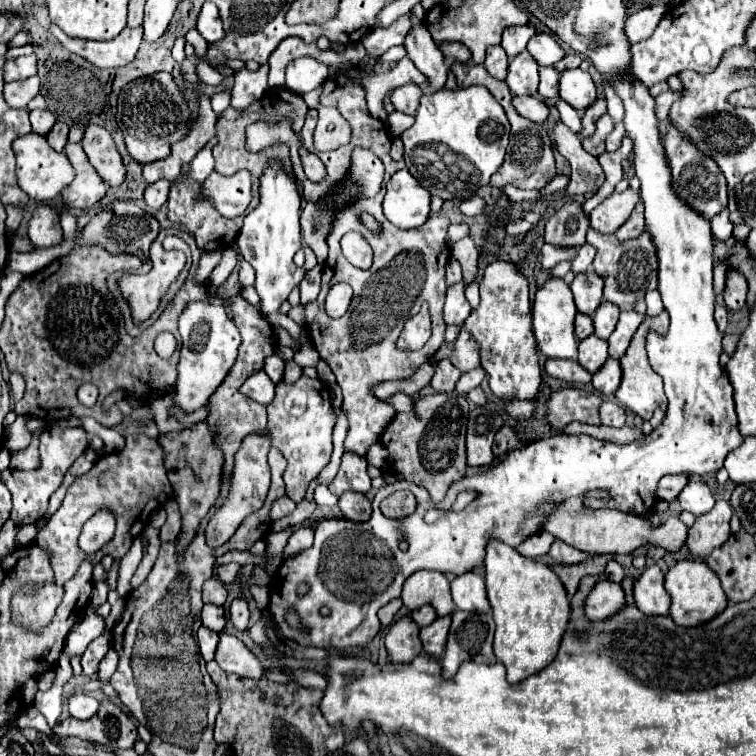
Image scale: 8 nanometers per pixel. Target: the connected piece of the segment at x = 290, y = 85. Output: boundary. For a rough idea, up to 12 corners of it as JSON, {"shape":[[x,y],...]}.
{"shape":[[297,58],[285,70],[285,88],[298,95],[315,90],[329,68]]}

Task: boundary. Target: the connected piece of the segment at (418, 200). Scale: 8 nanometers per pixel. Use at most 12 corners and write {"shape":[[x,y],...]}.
{"shape":[[409,170],[387,184],[383,212],[397,228],[429,218],[431,194]]}

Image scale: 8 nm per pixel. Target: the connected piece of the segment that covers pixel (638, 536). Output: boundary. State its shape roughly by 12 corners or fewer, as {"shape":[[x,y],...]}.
{"shape":[[567,498],[543,530],[589,554],[631,554],[643,544],[677,552],[687,526]]}

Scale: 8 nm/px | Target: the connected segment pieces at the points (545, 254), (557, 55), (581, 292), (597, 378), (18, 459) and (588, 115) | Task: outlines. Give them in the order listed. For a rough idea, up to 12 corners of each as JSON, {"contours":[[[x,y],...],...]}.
{"contours":[[[579,247],[541,248],[541,266],[551,270],[557,262],[575,257]],[[537,32],[527,50],[539,66],[553,66],[565,56],[547,32]],[[593,270],[571,282],[577,310],[593,316],[603,282]],[[609,358],[593,376],[593,388],[603,396],[621,384],[619,360]],[[32,433],[27,450],[11,454],[11,466],[17,470],[39,468],[39,436]],[[595,100],[583,114],[579,138],[595,132],[595,122],[607,112],[605,100]]]}

